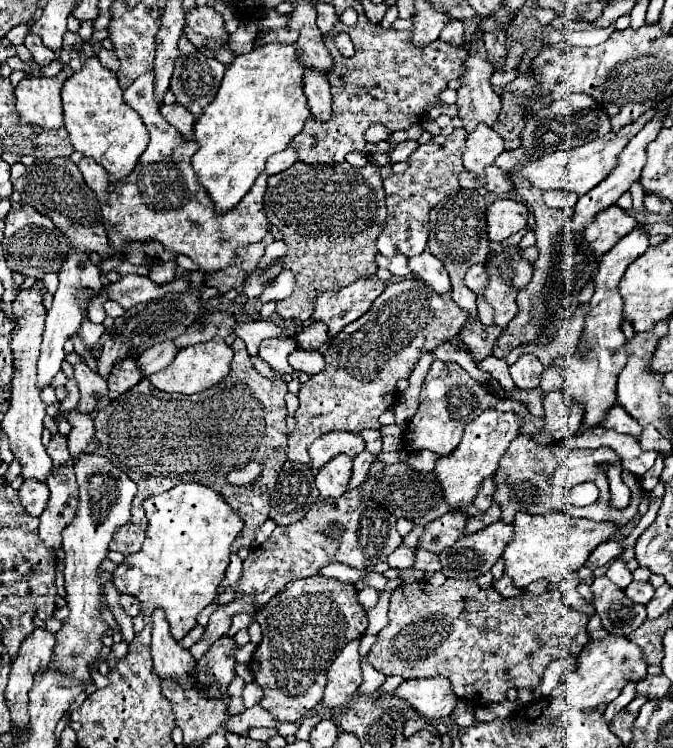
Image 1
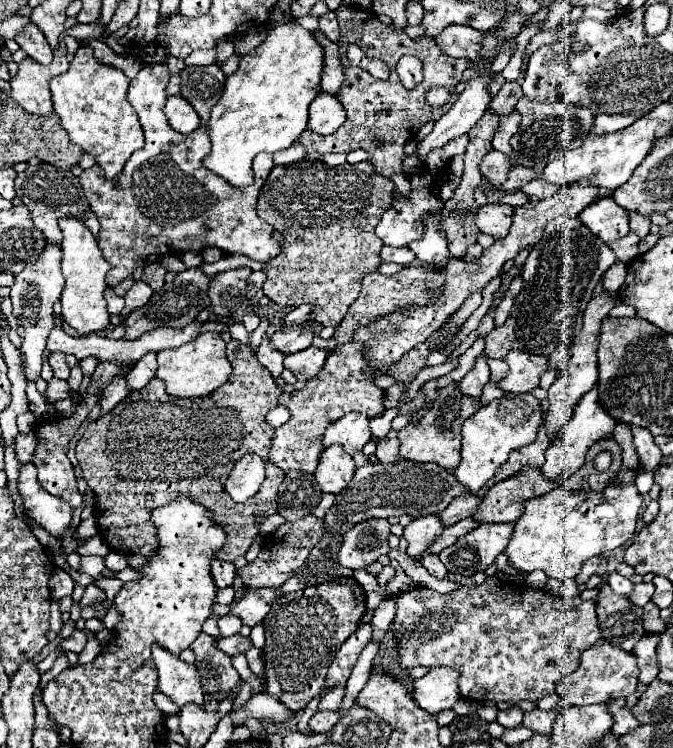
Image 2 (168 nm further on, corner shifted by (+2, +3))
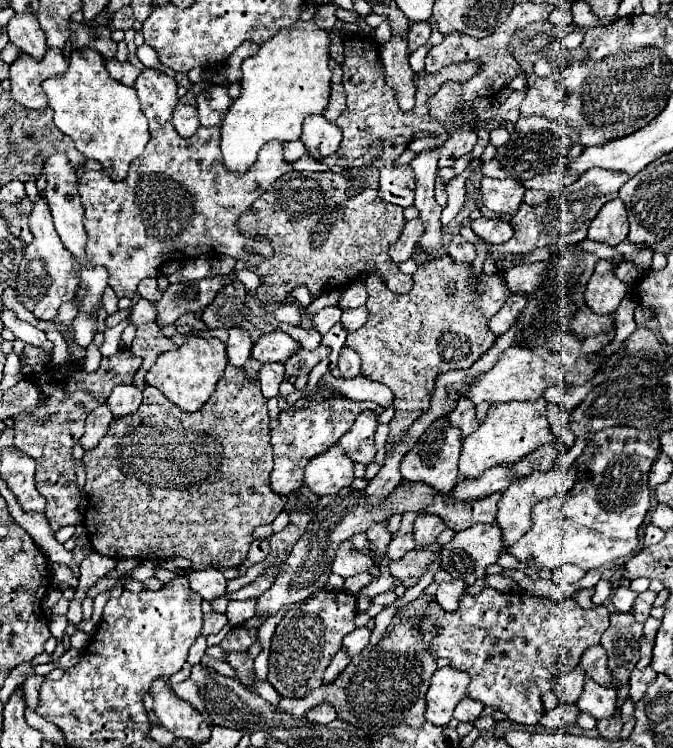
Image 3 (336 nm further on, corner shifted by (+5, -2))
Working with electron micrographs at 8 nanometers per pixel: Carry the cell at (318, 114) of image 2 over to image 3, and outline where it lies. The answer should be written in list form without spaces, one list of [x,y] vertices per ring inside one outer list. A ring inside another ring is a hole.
[[[311,114],[303,122],[301,142],[313,156],[329,156],[341,144],[341,128],[325,120],[321,114]]]

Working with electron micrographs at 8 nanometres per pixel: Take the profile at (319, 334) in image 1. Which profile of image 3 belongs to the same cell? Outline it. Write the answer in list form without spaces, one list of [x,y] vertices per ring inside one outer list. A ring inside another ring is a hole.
[[[275,330],[269,334],[263,334],[257,344],[253,344],[251,356],[259,362],[287,362],[295,352],[301,350],[301,344],[291,338],[289,334]]]

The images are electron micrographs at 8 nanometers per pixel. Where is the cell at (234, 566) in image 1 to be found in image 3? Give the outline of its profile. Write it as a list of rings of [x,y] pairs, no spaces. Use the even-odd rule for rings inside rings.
[[[205,568],[199,572],[189,572],[189,586],[195,590],[203,600],[215,600],[225,594],[227,578],[217,568]]]

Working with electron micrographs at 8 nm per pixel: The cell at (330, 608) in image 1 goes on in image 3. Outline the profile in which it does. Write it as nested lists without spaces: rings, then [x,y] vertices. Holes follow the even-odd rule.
[[[321,590],[315,596],[307,598],[307,602],[301,602],[301,606],[291,608],[277,624],[271,640],[267,674],[271,686],[287,698],[303,698],[319,688],[329,660],[341,650],[343,636],[355,630],[355,614],[357,598],[345,590]]]

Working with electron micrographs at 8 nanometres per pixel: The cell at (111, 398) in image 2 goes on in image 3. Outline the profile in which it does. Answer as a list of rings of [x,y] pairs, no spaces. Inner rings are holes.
[[[99,404],[99,408],[95,408],[89,416],[87,416],[87,426],[85,426],[85,434],[81,436],[81,444],[85,450],[91,450],[99,444],[99,440],[107,434],[109,422],[113,420],[113,414],[109,410],[107,404]]]

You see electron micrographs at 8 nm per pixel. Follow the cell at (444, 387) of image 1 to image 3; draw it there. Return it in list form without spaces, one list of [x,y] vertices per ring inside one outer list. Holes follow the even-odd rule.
[[[443,416],[439,420],[435,420],[417,440],[415,448],[411,452],[407,452],[407,456],[403,458],[401,464],[401,476],[405,480],[411,482],[427,482],[431,484],[435,490],[447,494],[453,490],[453,486],[459,480],[459,472],[457,472],[457,462],[459,462],[459,454],[461,454],[461,434],[459,434],[459,426],[453,426],[449,422],[449,416]]]

